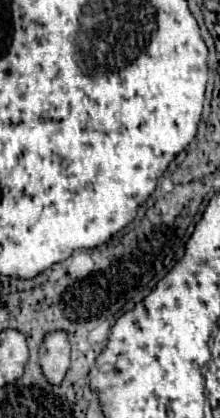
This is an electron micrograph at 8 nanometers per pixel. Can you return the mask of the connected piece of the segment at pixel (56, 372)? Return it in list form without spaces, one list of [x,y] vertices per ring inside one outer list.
[[[52,331],[40,345],[40,367],[52,385],[58,385],[70,367],[70,341],[64,331]]]

